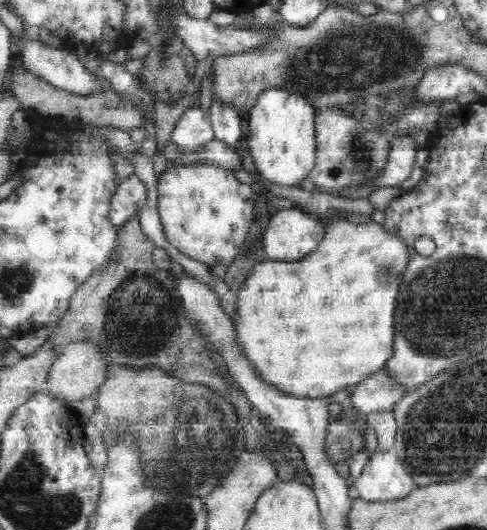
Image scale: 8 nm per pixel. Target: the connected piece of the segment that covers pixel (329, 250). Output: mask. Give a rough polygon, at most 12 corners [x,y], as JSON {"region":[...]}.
{"region":[[333,221],[236,292],[261,379],[321,398],[395,350],[409,249]]}

